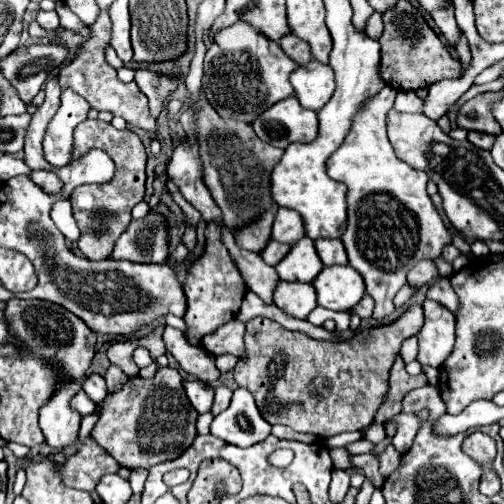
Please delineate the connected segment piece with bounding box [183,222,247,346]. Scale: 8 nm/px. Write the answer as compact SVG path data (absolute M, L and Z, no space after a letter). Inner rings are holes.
M209 222L205 228L205 252L193 260L189 264L185 282L183 282L183 292L187 298L187 312L183 316L185 324L187 324L187 332L185 338L189 340L189 344L195 344L215 332L219 326L223 326L225 322L229 322L231 318L237 316L243 296L247 294L247 286L243 282L243 276L239 272L239 268L235 266L229 250L223 246L221 240L221 226L219 222Z

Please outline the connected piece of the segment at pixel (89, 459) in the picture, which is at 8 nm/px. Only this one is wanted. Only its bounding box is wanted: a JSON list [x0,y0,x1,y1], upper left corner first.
[63,438,119,492]

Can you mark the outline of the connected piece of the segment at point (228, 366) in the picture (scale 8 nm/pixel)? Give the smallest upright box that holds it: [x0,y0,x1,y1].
[215,354,237,374]

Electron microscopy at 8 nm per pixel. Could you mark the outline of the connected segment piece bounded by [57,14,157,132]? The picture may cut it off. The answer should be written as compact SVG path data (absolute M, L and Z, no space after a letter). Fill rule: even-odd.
M99 14L99 18L93 22L93 26L89 26L89 30L91 30L91 38L83 44L83 48L77 54L77 58L69 66L61 68L61 72L57 74L57 82L59 82L61 90L71 88L79 96L83 96L91 104L91 108L109 110L115 116L125 118L125 122L135 126L135 128L141 128L141 130L147 130L147 132L155 132L157 118L151 116L151 112L149 112L147 96L137 88L135 82L123 84L117 78L117 70L109 66L109 62L105 60L105 48L109 46L109 42L105 44L101 40L111 40L111 20L109 20L109 16L107 14Z

